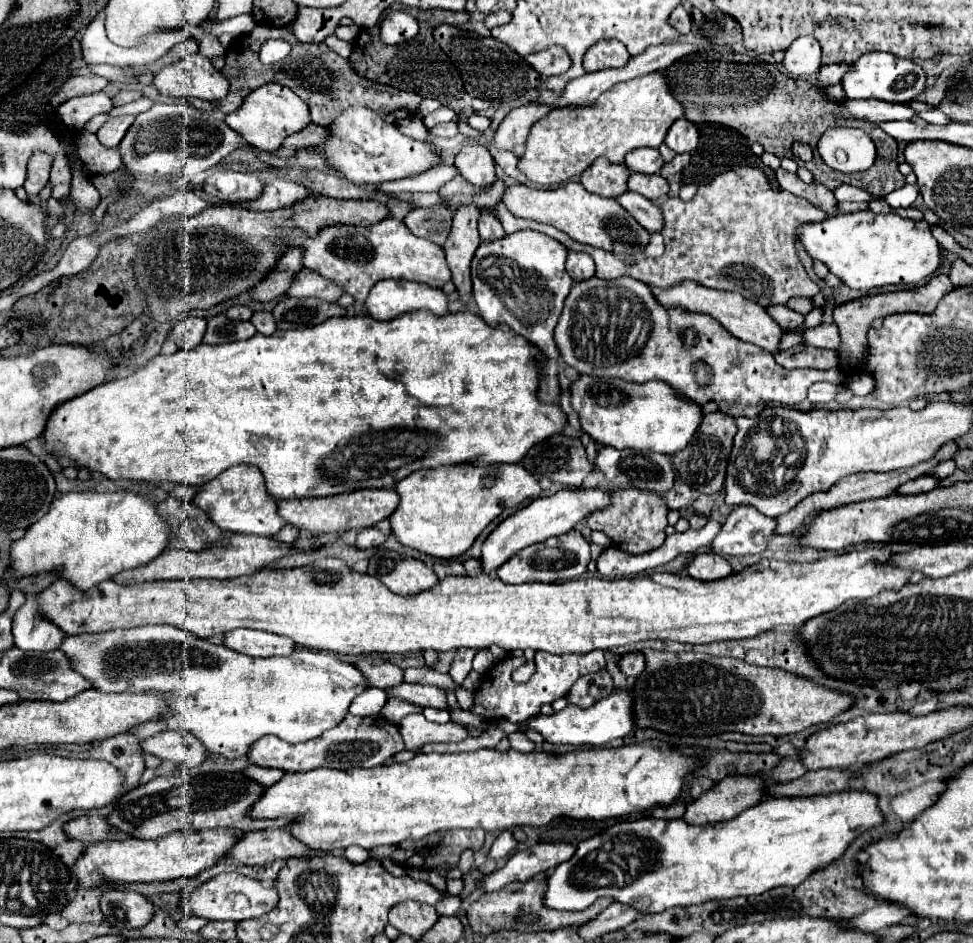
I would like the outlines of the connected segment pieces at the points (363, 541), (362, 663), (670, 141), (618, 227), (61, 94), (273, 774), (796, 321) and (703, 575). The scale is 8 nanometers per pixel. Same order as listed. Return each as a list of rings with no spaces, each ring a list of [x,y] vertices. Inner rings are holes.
[[[364,528],[364,530],[358,532],[354,546],[356,548],[374,548],[374,546],[382,546],[384,540],[386,540],[386,536],[380,530],[376,530],[376,528]]]
[[[362,658],[354,662],[354,666],[366,676],[368,686],[372,688],[388,688],[404,682],[402,670],[390,662],[382,662],[380,658]]]
[[[678,118],[666,134],[666,146],[678,154],[692,152],[698,146],[698,136],[698,128],[692,122]]]
[[[568,182],[556,190],[534,190],[516,184],[506,188],[502,202],[514,216],[552,224],[558,230],[566,232],[576,242],[612,252],[616,256],[638,258],[644,252],[646,242],[650,242],[650,234],[642,226],[638,226],[638,222],[614,198],[590,194],[588,190],[584,190],[580,182]]]
[[[78,72],[74,76],[70,76],[62,88],[50,98],[50,106],[52,108],[58,108],[60,104],[64,104],[66,100],[74,98],[74,96],[84,96],[84,94],[94,94],[94,92],[100,92],[104,86],[108,84],[106,78],[100,78],[96,74],[90,74],[90,72]]]
[[[248,766],[242,770],[242,776],[260,784],[260,786],[270,786],[278,780],[278,776],[282,776],[282,770],[274,770],[274,768],[260,768],[260,766]]]
[[[782,304],[770,306],[770,308],[766,308],[766,310],[768,310],[768,314],[770,314],[780,326],[784,326],[784,330],[786,330],[786,328],[796,328],[796,326],[800,326],[800,324],[804,322],[804,316],[802,316],[802,314],[790,310],[790,308],[782,306]]]
[[[706,552],[706,554],[698,554],[696,558],[692,558],[686,572],[696,580],[720,580],[732,574],[732,566],[726,558],[714,552]]]

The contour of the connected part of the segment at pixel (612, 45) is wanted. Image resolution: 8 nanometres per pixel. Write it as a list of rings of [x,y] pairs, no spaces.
[[[602,40],[588,48],[584,56],[584,70],[586,72],[598,72],[606,68],[620,68],[630,60],[630,54],[626,46],[618,40]]]

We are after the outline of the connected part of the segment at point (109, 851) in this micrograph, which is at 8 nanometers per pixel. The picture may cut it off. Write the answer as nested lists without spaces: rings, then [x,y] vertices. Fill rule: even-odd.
[[[202,830],[202,832],[172,832],[168,836],[162,836],[158,840],[104,840],[98,844],[90,844],[82,856],[70,866],[70,876],[78,880],[80,888],[94,888],[102,886],[104,880],[108,882],[162,882],[162,880],[176,880],[184,876],[196,876],[206,868],[212,868],[224,854],[230,850],[230,846],[242,836],[240,830]]]

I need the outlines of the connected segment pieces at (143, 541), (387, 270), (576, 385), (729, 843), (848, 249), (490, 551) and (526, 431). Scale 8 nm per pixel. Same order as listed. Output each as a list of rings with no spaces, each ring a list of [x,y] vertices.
[[[68,492],[56,498],[50,510],[32,524],[26,534],[10,546],[10,568],[16,576],[36,576],[42,572],[56,572],[62,580],[74,588],[86,592],[98,582],[112,578],[114,574],[148,564],[168,544],[168,526],[158,516],[156,504],[134,492]]]
[[[386,218],[374,226],[330,226],[318,232],[316,238],[306,238],[300,230],[282,230],[290,236],[290,248],[304,248],[304,266],[316,270],[324,278],[332,280],[348,294],[352,294],[360,304],[366,300],[370,288],[378,280],[404,278],[428,284],[432,288],[442,288],[450,280],[450,268],[444,258],[444,248],[416,238],[400,220]]]
[[[582,374],[570,386],[572,408],[578,414],[582,430],[598,444],[618,450],[652,450],[660,454],[676,454],[684,450],[702,422],[702,406],[684,400],[666,382],[630,384],[620,378],[596,378]]]
[[[846,790],[846,792],[836,792],[836,794],[828,794],[828,796],[810,796],[810,798],[764,798],[762,802],[758,802],[758,806],[752,806],[750,810],[744,810],[742,814],[738,814],[738,818],[730,818],[730,822],[716,822],[716,826],[688,826],[686,822],[680,822],[680,820],[656,820],[656,818],[626,820],[626,822],[618,822],[616,826],[608,828],[606,832],[602,832],[594,838],[582,840],[578,844],[574,856],[570,860],[558,864],[554,868],[554,872],[548,874],[548,880],[546,880],[548,888],[544,894],[544,906],[552,908],[552,910],[584,910],[598,898],[612,898],[614,902],[632,906],[638,912],[660,914],[672,906],[692,906],[692,904],[702,904],[708,900],[724,900],[724,898],[738,898],[738,896],[750,896],[750,894],[764,894],[764,892],[778,888],[778,886],[798,886],[818,868],[824,868],[830,862],[838,860],[846,852],[846,848],[854,836],[858,836],[864,830],[870,830],[882,822],[884,822],[884,818],[878,810],[878,798],[874,794],[868,794],[862,790]]]
[[[854,212],[836,214],[822,222],[808,222],[798,228],[796,238],[812,260],[820,260],[846,286],[868,290],[884,284],[920,284],[932,276],[942,262],[942,248],[930,234],[926,220],[914,222],[898,214]]]
[[[564,488],[552,496],[536,498],[534,502],[530,502],[528,506],[524,506],[510,518],[506,518],[502,524],[498,524],[498,528],[486,538],[486,542],[482,546],[482,562],[484,562],[482,572],[490,574],[490,572],[498,570],[498,566],[502,566],[502,562],[506,562],[510,556],[514,556],[518,550],[526,548],[530,544],[538,544],[550,536],[560,536],[560,534],[570,532],[588,514],[610,506],[610,502],[612,502],[610,490],[600,490],[600,488],[592,488],[592,490]]]
[[[428,310],[406,312],[394,320],[378,322],[370,316],[342,316],[328,318],[326,322],[302,328],[302,330],[278,330],[272,336],[256,334],[250,340],[230,342],[222,346],[200,344],[198,350],[176,350],[170,356],[158,354],[146,366],[138,368],[134,374],[122,380],[104,382],[92,388],[78,398],[70,398],[70,402],[62,402],[54,414],[50,414],[50,422],[46,422],[44,430],[44,448],[52,456],[66,456],[76,466],[84,466],[92,472],[98,472],[110,480],[136,480],[136,482],[152,482],[152,484],[186,484],[186,486],[204,486],[220,472],[228,470],[236,464],[258,466],[264,474],[266,492],[274,500],[286,498],[320,498],[320,496],[336,496],[352,490],[364,488],[392,488],[398,480],[420,468],[438,468],[438,466],[488,466],[488,464],[514,464],[524,458],[524,454],[544,438],[558,434],[558,430],[566,424],[566,414],[558,404],[542,404],[538,400],[538,372],[534,370],[534,360],[540,356],[528,340],[510,332],[506,326],[486,326],[478,314],[468,310],[434,316]]]

